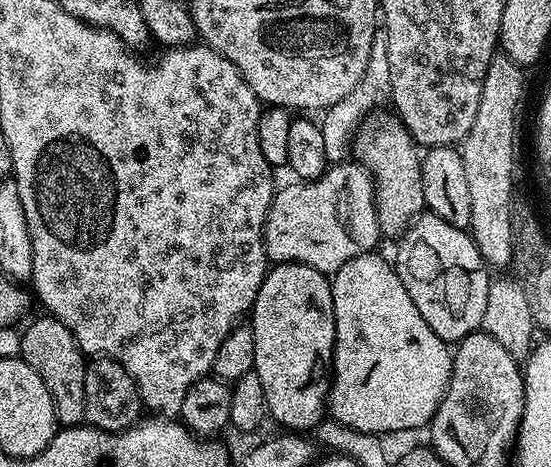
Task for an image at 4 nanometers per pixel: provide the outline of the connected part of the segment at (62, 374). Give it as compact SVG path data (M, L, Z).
M43 314L40 320L35 320L27 329L22 329L19 356L26 364L33 366L45 382L45 390L53 398L56 421L62 427L73 428L84 423L85 414L85 370L88 361L82 350L77 346L73 334L60 320L50 314Z

